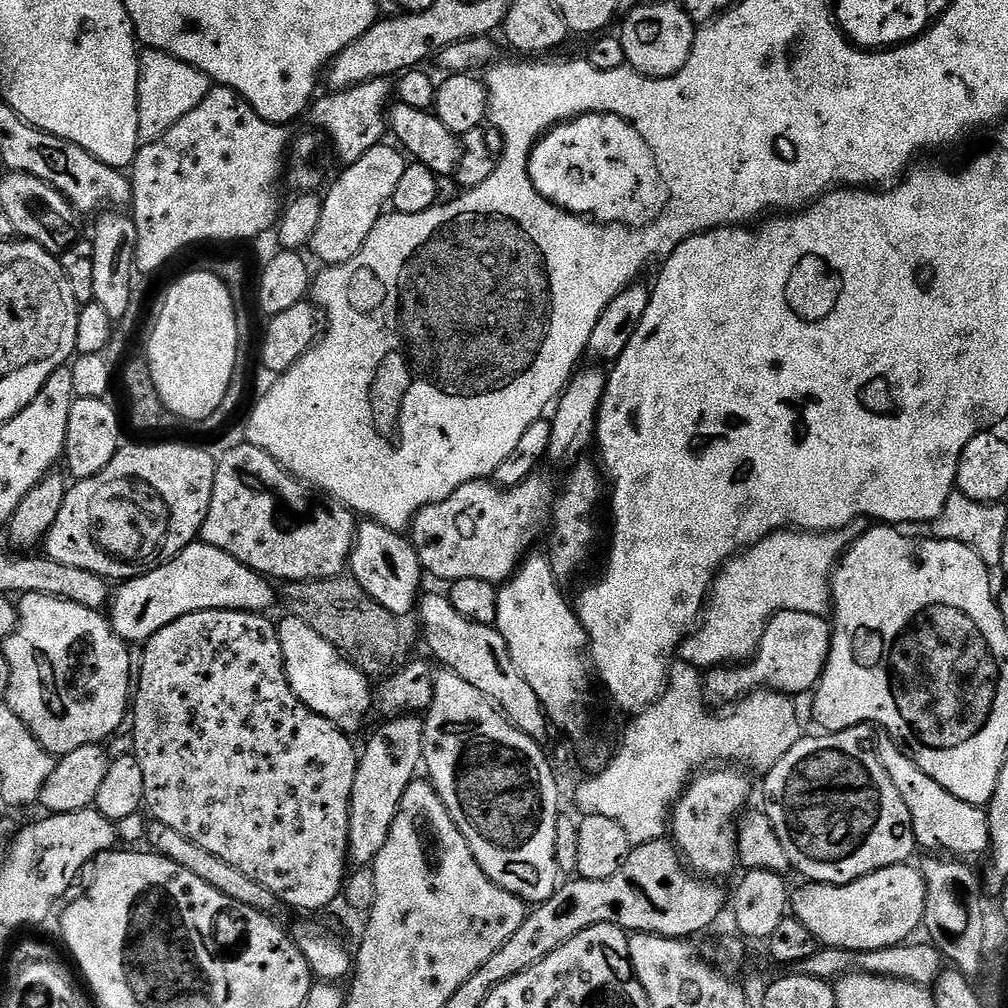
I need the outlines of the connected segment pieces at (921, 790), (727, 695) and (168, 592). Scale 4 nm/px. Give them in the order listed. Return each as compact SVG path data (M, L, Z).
M881 735L878 755L882 762L882 770L890 774L890 782L902 794L906 802L906 810L910 810L912 829L916 835L916 843L921 849L929 848L929 853L943 854L961 862L972 862L975 856L989 851L992 839L988 829L988 814L981 805L962 802L962 798L954 798L950 790L938 786L930 774L926 774L913 762L911 756L891 736Z
M780 612L766 626L760 647L750 662L713 668L703 677L707 699L713 705L732 706L755 692L758 686L787 693L792 698L798 697L799 692L811 693L820 683L831 645L832 625L825 617L801 612Z
M193 542L183 548L170 562L166 562L161 568L154 569L150 574L139 576L133 580L125 580L115 589L110 600L110 619L112 629L119 634L129 645L143 645L158 630L170 626L178 618L195 612L206 610L226 610L227 612L258 612L267 613L268 607L278 600L278 592L271 588L265 577L260 576L254 570L250 570L242 562L238 562L230 554L218 550L214 546L203 542Z

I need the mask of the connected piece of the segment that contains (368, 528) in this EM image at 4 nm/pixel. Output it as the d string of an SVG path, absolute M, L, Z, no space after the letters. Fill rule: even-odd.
M365 519L356 529L356 544L352 548L352 559L350 561L351 579L357 580L390 614L398 618L405 618L417 611L418 601L421 599L420 583L426 580L424 567L420 565L418 554L414 550L411 539L399 532L392 532L373 520Z

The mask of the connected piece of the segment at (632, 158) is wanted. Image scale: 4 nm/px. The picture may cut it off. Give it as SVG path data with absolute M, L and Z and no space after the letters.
M596 113L564 121L541 137L528 159L530 182L543 197L565 212L591 218L597 223L621 224L640 230L655 223L665 213L668 195L661 182L661 172L653 151L635 127L620 116Z

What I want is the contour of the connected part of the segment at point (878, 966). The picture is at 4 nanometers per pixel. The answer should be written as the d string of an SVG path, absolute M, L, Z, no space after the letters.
M905 942L882 950L866 950L865 952L821 947L820 951L814 954L814 958L806 958L806 962L799 964L798 968L803 975L829 982L835 982L841 976L849 976L851 972L861 972L871 976L885 976L891 980L905 980L921 986L932 986L939 979L942 971L940 951L930 942L916 943Z

